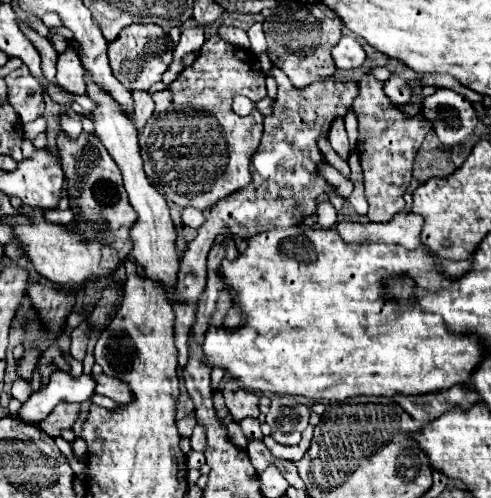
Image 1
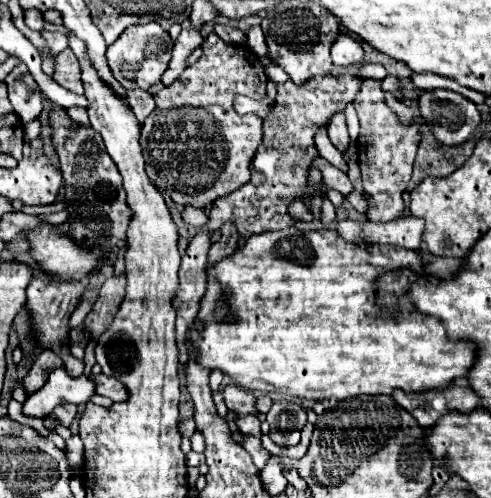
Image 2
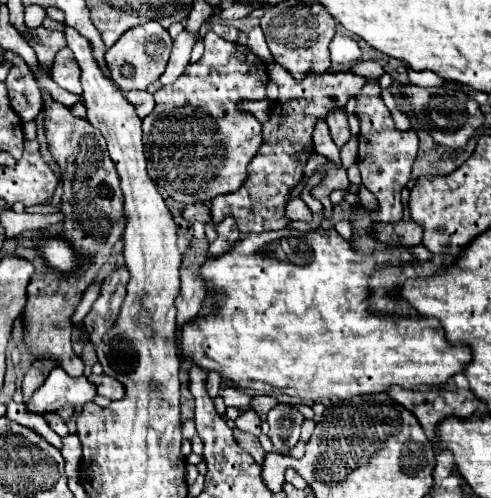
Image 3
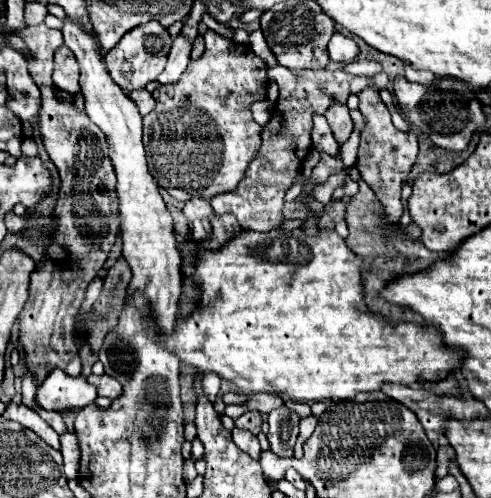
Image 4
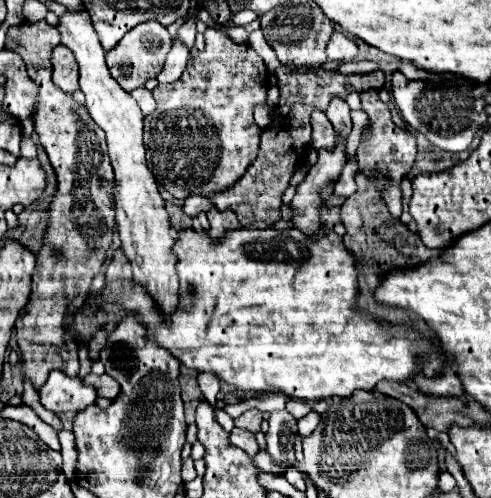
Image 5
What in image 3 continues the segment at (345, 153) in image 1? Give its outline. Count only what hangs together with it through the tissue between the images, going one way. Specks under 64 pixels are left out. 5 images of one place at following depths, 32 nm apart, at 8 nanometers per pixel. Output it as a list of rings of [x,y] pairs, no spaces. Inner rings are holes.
[[[340,110],[340,112],[334,112],[332,116],[328,116],[328,128],[330,128],[330,136],[334,140],[334,144],[338,148],[342,148],[348,140],[350,140],[350,130],[348,130],[348,118],[346,118],[346,112]]]

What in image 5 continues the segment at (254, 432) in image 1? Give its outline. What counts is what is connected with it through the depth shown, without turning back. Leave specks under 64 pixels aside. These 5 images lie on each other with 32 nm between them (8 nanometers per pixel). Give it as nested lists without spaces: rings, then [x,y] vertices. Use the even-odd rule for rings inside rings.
[[[248,410],[244,412],[240,418],[234,420],[238,428],[244,428],[244,430],[250,430],[250,432],[260,432],[260,424],[262,424],[262,412],[260,410]]]

